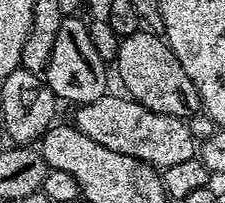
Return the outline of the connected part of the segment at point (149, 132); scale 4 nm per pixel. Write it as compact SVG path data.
M107 93L101 99L81 104L75 110L78 112L75 113L74 119L72 118L73 126L79 127L85 135L92 137L92 141L100 141L100 145L105 145L107 149L113 149L115 153L124 153L128 157L136 157L150 167L161 169L168 165L176 165L179 161L195 158L196 140L192 137L190 124L187 120L177 119L164 113L156 113L152 109L140 105L135 99L119 95Z

